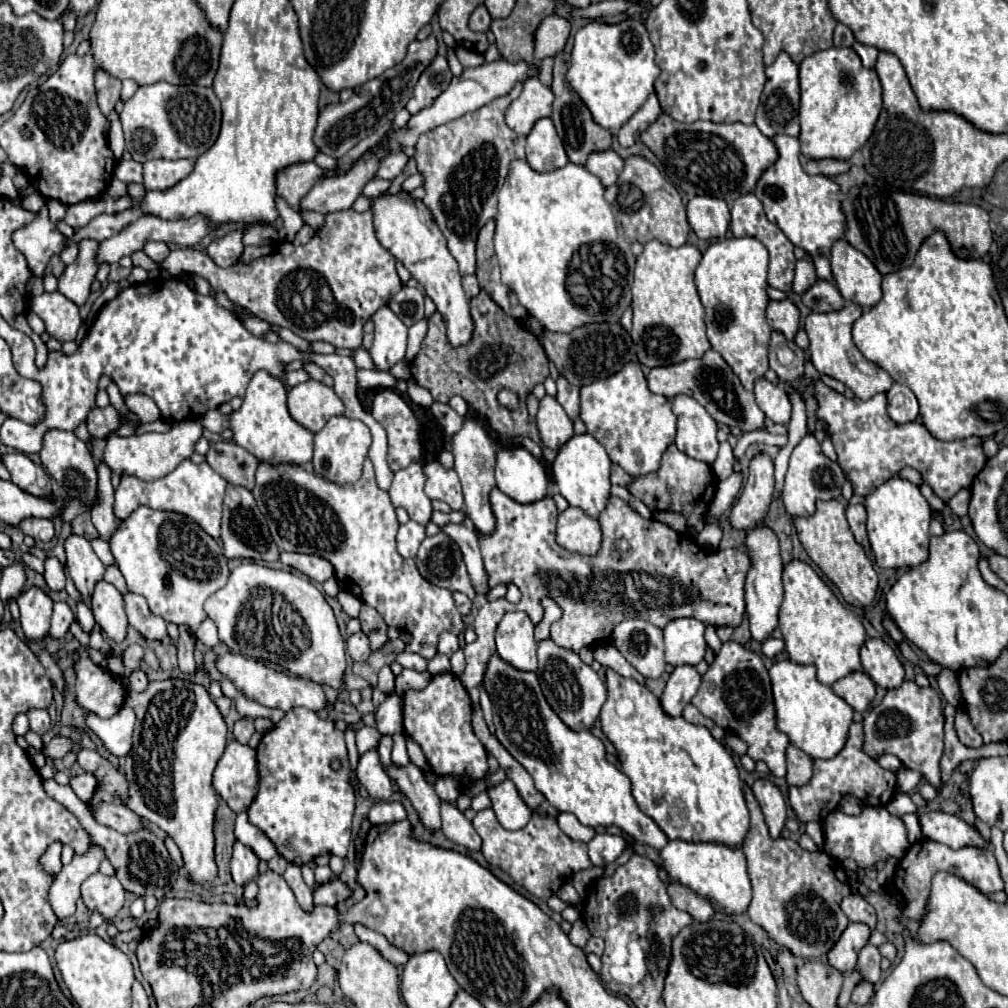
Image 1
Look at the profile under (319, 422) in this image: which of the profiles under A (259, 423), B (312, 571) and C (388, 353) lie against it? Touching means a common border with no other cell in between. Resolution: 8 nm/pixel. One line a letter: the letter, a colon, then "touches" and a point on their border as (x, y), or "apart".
A: touches (294, 418)
B: apart
C: apart

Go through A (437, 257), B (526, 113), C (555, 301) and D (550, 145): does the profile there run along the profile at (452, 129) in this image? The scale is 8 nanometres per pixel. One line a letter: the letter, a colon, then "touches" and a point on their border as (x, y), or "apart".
A: touches (444, 236)
B: touches (506, 111)
C: touches (503, 182)
D: touches (525, 146)

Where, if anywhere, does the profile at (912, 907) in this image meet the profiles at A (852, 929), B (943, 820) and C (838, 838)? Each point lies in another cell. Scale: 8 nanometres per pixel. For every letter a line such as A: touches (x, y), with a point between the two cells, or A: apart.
A: apart
B: touches (954, 848)
C: touches (905, 852)

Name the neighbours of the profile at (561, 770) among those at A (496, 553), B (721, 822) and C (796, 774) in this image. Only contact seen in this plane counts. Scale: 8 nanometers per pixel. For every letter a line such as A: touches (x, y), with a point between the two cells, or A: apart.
A: touches (486, 667)
B: touches (638, 805)
C: apart

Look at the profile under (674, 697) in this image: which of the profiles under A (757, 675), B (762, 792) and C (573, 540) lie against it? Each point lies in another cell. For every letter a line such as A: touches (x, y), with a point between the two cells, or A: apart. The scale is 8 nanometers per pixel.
A: touches (698, 688)
B: apart
C: apart

